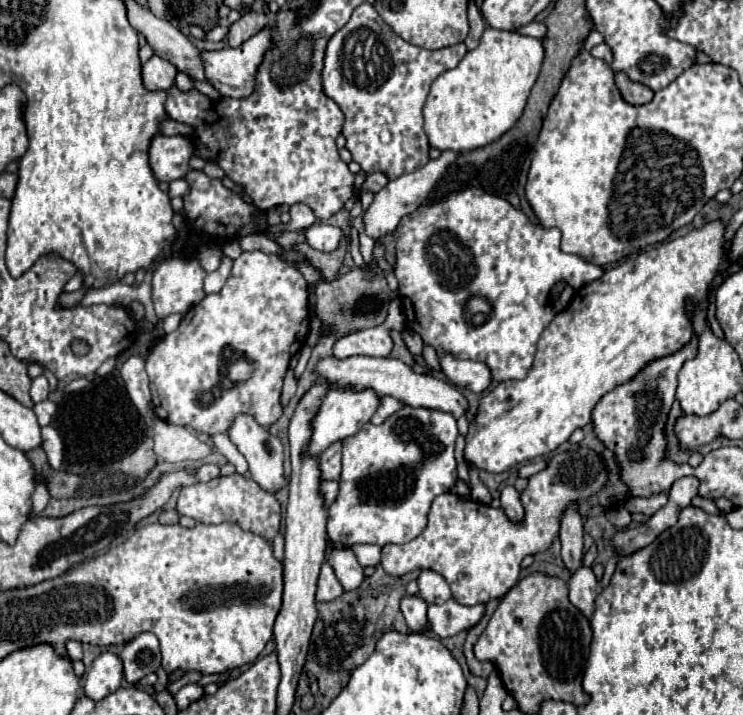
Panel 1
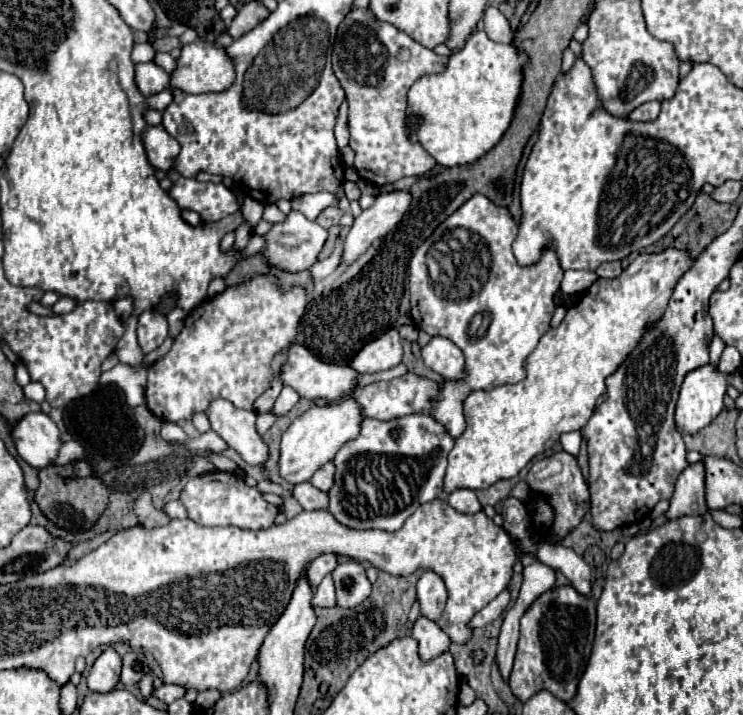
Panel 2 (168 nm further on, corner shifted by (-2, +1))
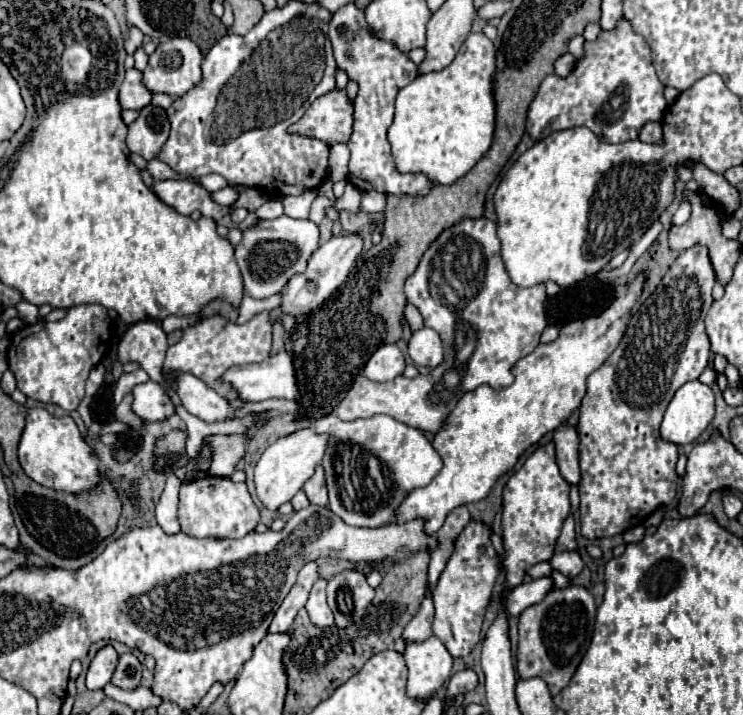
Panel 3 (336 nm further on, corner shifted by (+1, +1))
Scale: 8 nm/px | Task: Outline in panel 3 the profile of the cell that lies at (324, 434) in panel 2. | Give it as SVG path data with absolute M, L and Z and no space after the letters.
M313 428L297 430L273 442L263 452L263 456L259 458L255 466L255 486L257 486L259 500L269 510L277 510L283 502L289 502L303 488L303 484L311 478L311 474L315 472L315 466L321 464L327 442L329 442L327 434L317 434Z

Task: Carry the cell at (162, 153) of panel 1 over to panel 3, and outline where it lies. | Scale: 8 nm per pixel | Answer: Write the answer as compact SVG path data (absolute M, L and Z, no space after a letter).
M145 106L139 112L139 118L129 124L127 146L133 154L143 156L145 160L153 160L159 156L159 150L167 142L169 136L169 120L163 108Z

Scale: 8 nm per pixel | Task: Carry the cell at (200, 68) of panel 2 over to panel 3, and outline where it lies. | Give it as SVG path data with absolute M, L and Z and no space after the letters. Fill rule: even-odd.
M171 38L161 42L159 48L149 56L149 64L143 70L143 82L151 92L163 92L171 98L183 96L191 86L199 84L203 54L191 38ZM169 54L179 54L181 62L171 66Z

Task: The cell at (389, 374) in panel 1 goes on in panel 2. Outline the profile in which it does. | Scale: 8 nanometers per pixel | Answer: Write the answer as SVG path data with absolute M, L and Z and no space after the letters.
M300 344L290 346L288 360L278 372L278 378L282 380L282 384L294 388L302 398L318 398L318 396L338 398L340 394L350 390L356 376L358 376L358 372L354 372L350 366L334 366L334 364L328 364L328 362L320 362L318 358L314 358L314 354L310 354L310 350L306 350Z

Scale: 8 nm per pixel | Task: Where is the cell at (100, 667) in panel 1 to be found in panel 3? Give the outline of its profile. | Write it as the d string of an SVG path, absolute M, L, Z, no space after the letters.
M105 646L97 652L97 656L91 660L91 666L87 670L87 688L89 690L101 690L107 682L111 682L111 674L117 666L117 652L113 646Z

